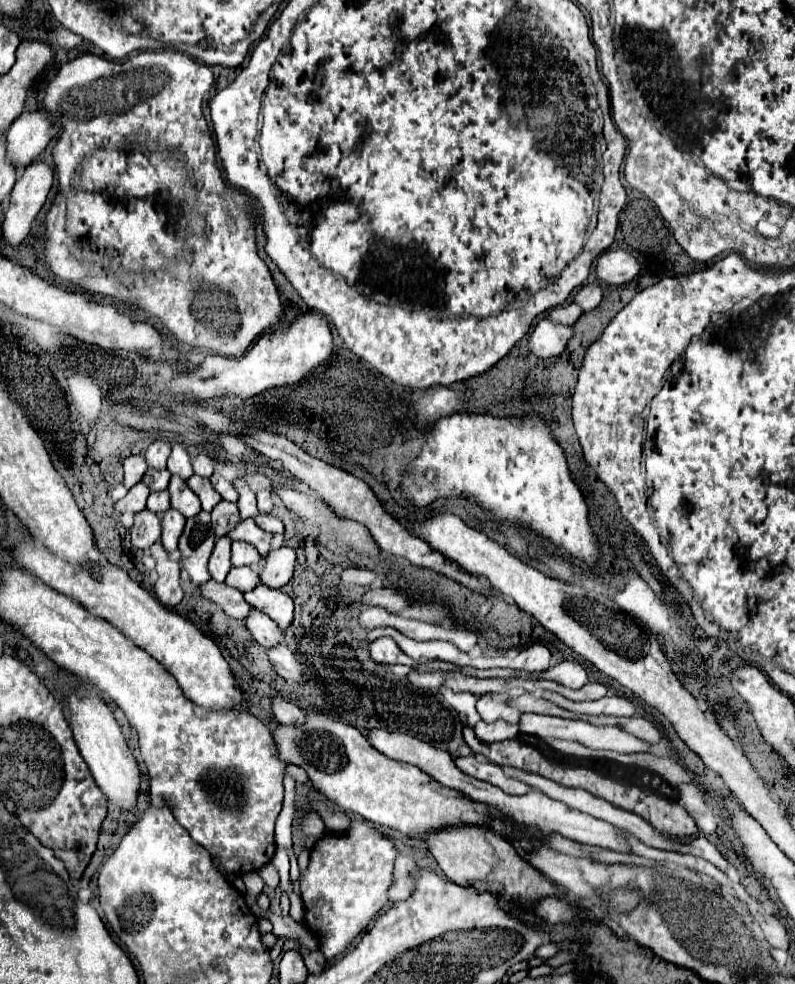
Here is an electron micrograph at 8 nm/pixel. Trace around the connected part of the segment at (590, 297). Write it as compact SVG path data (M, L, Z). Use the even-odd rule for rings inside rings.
M594 281L594 283L588 283L588 285L584 285L578 293L576 293L576 297L574 297L574 303L578 303L578 305L582 305L582 309L584 311L592 311L594 307L598 307L598 303L602 301L602 289L600 289L600 285Z

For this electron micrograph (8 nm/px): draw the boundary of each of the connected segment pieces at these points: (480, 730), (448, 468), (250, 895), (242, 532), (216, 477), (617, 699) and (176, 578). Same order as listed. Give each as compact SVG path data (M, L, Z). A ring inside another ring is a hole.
M478 721L474 725L476 729L476 737L482 739L484 743L494 743L494 741L502 741L502 739L514 739L520 735L520 725L518 723L506 723L506 721L494 721L494 723L484 723Z
M456 413L436 421L426 445L410 467L410 475L404 477L402 493L416 507L426 507L438 497L474 495L498 519L530 525L584 567L592 569L598 563L600 547L588 525L588 507L570 479L560 445L538 415L516 421ZM430 467L436 471L434 481L424 479Z
M248 873L248 875L243 875L242 879L246 888L246 903L255 915L255 908L259 908L256 904L256 897L258 896L258 893L262 893L262 889L264 889L264 881L262 881L256 873Z
M244 519L244 521L240 521L238 527L236 527L232 533L228 533L228 537L230 537L230 539L244 539L246 543L250 543L250 545L254 545L254 547L258 549L258 553L260 553L262 559L268 557L270 541L272 541L272 533L262 531L252 519Z
M214 473L214 475L210 477L210 481L212 481L214 489L222 495L222 499L226 499L226 501L238 501L238 493L236 493L232 481L226 481L220 473Z
M544 691L542 697L546 697L548 701L554 701L556 705L562 705L564 709L576 711L576 713L590 713L590 715L618 715L618 717L630 717L636 713L636 705L632 701L628 701L626 697L620 695L608 695L602 697L598 701L590 701L590 703L578 703L578 701L570 701L554 691Z
M156 541L150 547L152 557L156 559L156 571L158 571L158 581L154 585L154 593L158 601L162 601L168 607L174 607L182 601L184 591L180 587L180 565L178 561L172 561L162 547L162 541Z

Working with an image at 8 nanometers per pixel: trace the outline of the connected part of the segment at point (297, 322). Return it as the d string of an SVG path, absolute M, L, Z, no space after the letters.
M300 313L286 329L276 329L264 333L250 349L238 357L222 357L208 355L196 369L190 373L182 373L172 379L170 393L172 395L196 395L200 399L208 397L252 397L264 393L266 389L280 385L296 385L306 375L316 371L324 361L328 361L334 353L334 339L328 321L316 313Z

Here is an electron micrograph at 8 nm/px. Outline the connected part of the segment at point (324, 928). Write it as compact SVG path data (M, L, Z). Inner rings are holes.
M352 821L350 829L340 835L318 839L310 853L310 865L300 877L300 897L304 901L304 925L318 939L322 937L322 953L334 959L362 933L376 913L388 903L386 889L392 885L392 865L398 851L394 843L376 829Z

